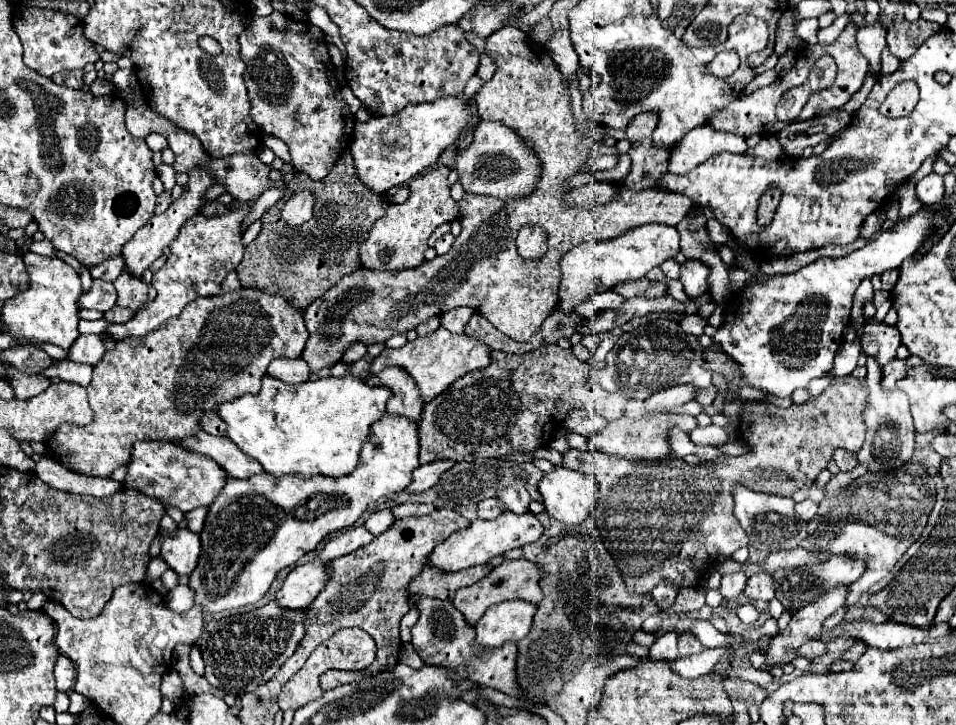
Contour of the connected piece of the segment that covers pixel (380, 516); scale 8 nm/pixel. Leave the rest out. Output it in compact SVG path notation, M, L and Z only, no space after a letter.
M382 509L382 511L378 511L378 513L372 513L372 515L366 519L364 527L366 527L370 533L380 535L380 533L384 533L386 529L390 529L390 525L392 525L394 521L396 521L396 517L392 515L392 509Z

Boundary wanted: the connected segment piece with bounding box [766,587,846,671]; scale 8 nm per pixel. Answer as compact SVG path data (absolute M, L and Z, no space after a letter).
M836 587L830 589L824 597L818 597L816 603L798 609L792 615L788 627L780 629L772 637L770 647L766 647L766 671L770 671L774 665L784 667L788 663L788 649L800 649L806 641L818 639L818 635L822 635L822 621L838 607L844 607L844 601L846 587Z

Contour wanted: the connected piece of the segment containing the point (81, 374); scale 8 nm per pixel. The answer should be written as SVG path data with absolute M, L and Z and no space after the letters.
M64 359L58 365L50 365L40 375L44 375L46 379L58 377L58 379L72 381L72 383L80 383L82 387L88 387L88 383L90 383L90 365L74 363L74 361L66 361Z

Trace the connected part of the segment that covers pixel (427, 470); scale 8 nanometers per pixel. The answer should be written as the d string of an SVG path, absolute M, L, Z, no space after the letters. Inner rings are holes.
M434 461L430 465L422 465L418 469L414 469L414 475L412 475L412 485L406 487L406 493L422 493L426 491L428 487L432 487L434 483L438 483L440 475L450 469L452 463L450 461Z

